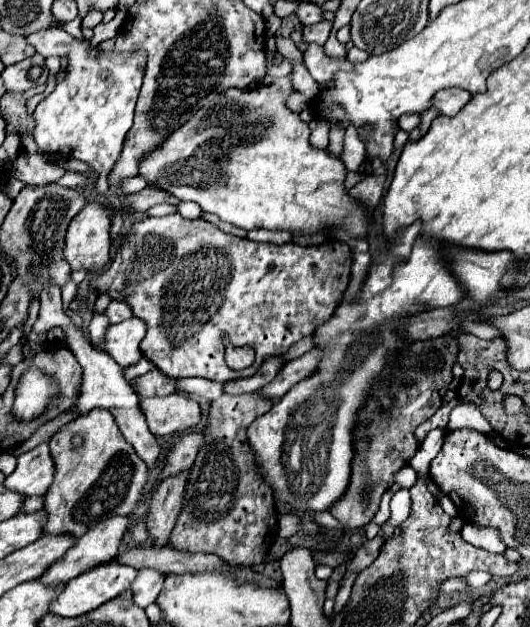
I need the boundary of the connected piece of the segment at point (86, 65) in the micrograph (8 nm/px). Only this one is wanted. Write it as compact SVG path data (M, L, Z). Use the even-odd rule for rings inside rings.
M52 28L52 30L42 30L36 32L32 36L26 38L38 54L42 54L44 58L50 56L58 56L58 58L68 58L68 66L66 66L66 76L62 82L56 84L56 88L52 90L52 94L48 94L34 110L32 118L34 118L34 130L32 130L32 138L38 146L40 154L58 154L58 156L72 156L76 160L86 162L92 170L98 172L96 181L97 192L104 196L110 203L117 203L115 206L116 215L111 225L111 239L118 238L123 226L123 210L116 196L109 190L108 174L114 168L120 152L122 152L122 142L126 138L126 132L132 128L132 118L134 118L134 106L140 94L140 86L142 86L142 78L144 78L144 68L146 68L146 52L144 50L134 50L134 52L100 52L98 48L90 46L90 40L80 40L74 38L70 34L66 34L64 30Z

